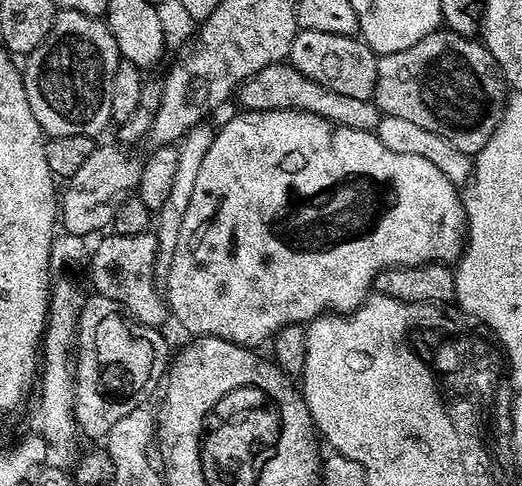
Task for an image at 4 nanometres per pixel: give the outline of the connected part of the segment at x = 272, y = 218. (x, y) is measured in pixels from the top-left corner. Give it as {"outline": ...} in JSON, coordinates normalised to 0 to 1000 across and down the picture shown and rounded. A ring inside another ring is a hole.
{"outline":[[[519,224],[517,228],[460,228],[454,241],[437,241],[435,247],[427,251],[427,257],[435,265],[471,265],[471,335],[464,327],[464,290],[460,286],[418,286],[408,280],[404,288],[397,292],[395,305],[391,309],[391,325],[383,331],[381,340],[374,342],[372,354],[375,356],[370,364],[364,364],[364,379],[372,385],[372,393],[414,393],[414,397],[437,397],[437,393],[448,393],[452,389],[464,389],[460,377],[467,377],[467,360],[471,360],[471,401],[375,401],[374,395],[364,399],[364,426],[356,426],[341,447],[341,457],[345,455],[345,471],[335,473],[333,494],[337,506],[333,508],[333,521],[330,525],[328,537],[322,541],[322,551],[318,556],[318,568],[322,572],[312,572],[310,586],[318,597],[318,617],[322,621],[322,632],[331,654],[337,652],[345,658],[345,669],[352,677],[362,677],[368,689],[381,689],[391,698],[420,698],[423,702],[450,702],[454,710],[464,710],[469,714],[498,714],[498,710],[511,704],[515,698],[527,693],[529,683],[540,673],[550,669],[582,669],[584,665],[596,665],[605,658],[607,652],[617,652],[623,648],[665,648],[678,638],[682,638],[695,619],[705,617],[709,605],[715,601],[713,584],[716,574],[732,558],[741,553],[780,553],[785,545],[826,545],[830,541],[866,541],[879,531],[881,523],[889,519],[893,510],[893,449],[889,442],[889,418],[883,399],[874,397],[874,389],[866,383],[866,372],[826,331],[820,323],[810,323],[805,315],[764,315],[759,307],[749,307],[743,298],[734,298],[718,280],[718,272],[707,270],[703,265],[678,265],[674,261],[663,261],[661,257],[644,257],[638,249],[628,249],[621,241],[611,241],[600,233],[588,233],[577,224]],[[674,290],[678,290],[678,401],[674,401]]]}

